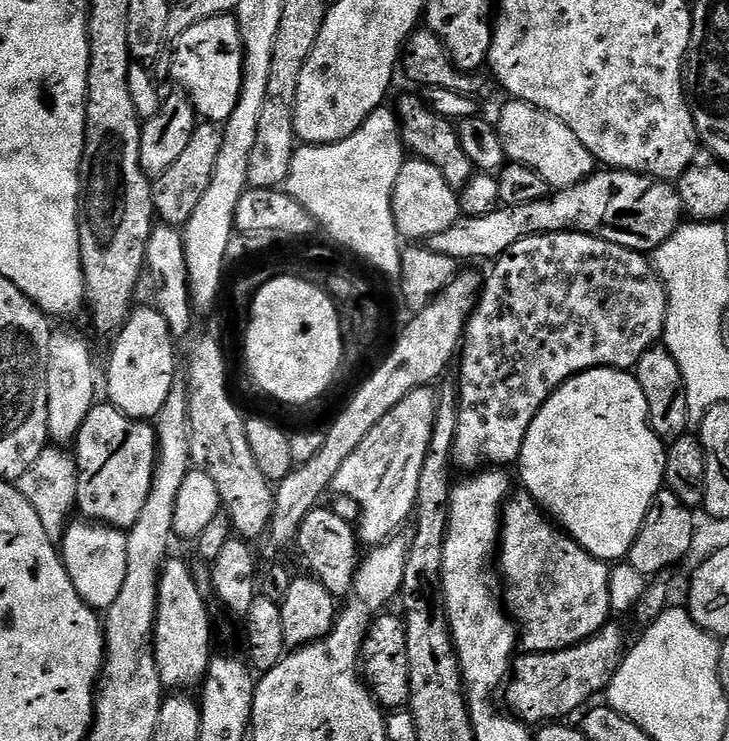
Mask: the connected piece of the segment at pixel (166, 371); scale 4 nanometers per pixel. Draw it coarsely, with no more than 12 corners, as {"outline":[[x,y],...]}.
{"outline":[[154,306],[114,340],[107,401],[155,418],[176,383],[175,341]]}

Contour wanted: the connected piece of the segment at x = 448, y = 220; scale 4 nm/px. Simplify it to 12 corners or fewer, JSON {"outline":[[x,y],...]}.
{"outline":[[405,159],[392,191],[401,237],[424,242],[461,219],[458,192]]}

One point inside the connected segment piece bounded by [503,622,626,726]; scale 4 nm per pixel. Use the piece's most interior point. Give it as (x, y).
(545, 688)

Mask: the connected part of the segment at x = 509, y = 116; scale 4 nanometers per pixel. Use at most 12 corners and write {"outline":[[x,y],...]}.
{"outline":[[509,99],[495,125],[505,157],[552,190],[598,161],[566,122]]}

